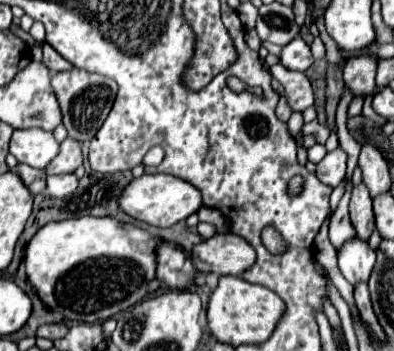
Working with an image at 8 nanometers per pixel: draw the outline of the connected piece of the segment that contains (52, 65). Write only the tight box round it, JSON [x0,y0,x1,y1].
[43,44,73,74]

